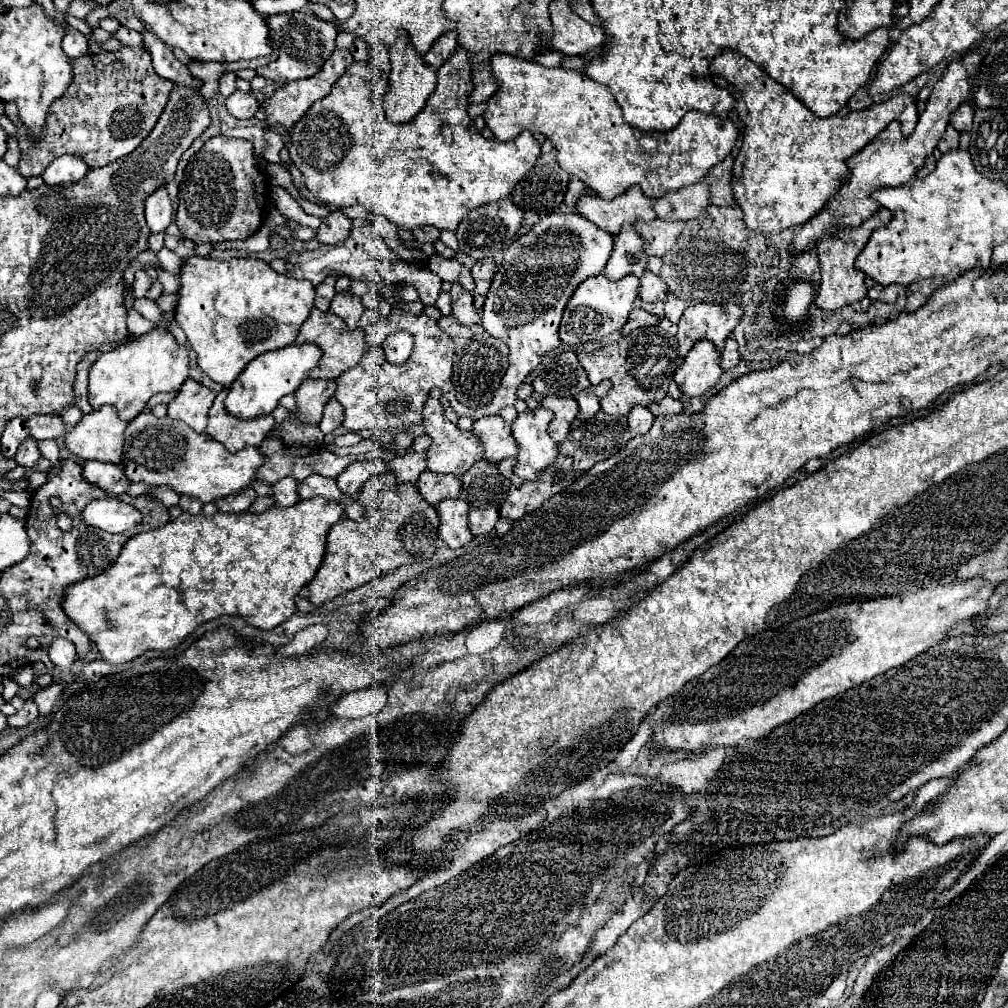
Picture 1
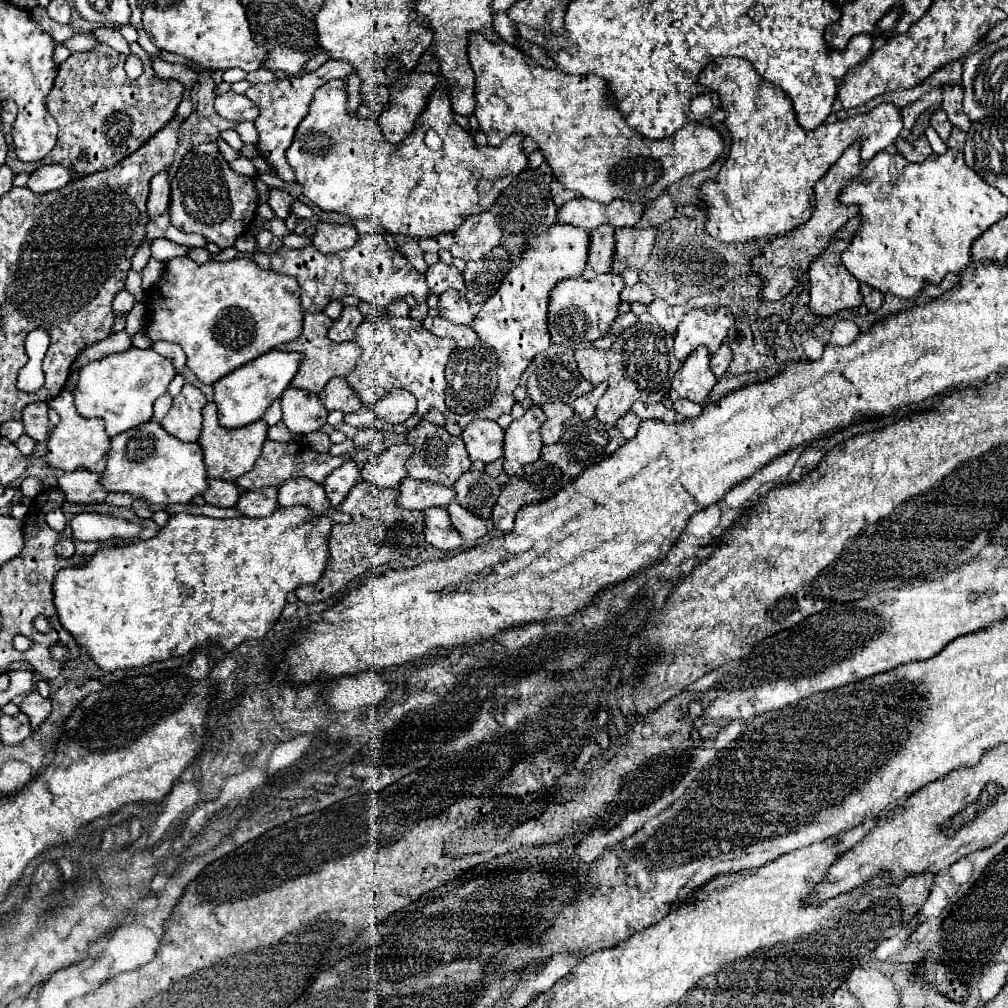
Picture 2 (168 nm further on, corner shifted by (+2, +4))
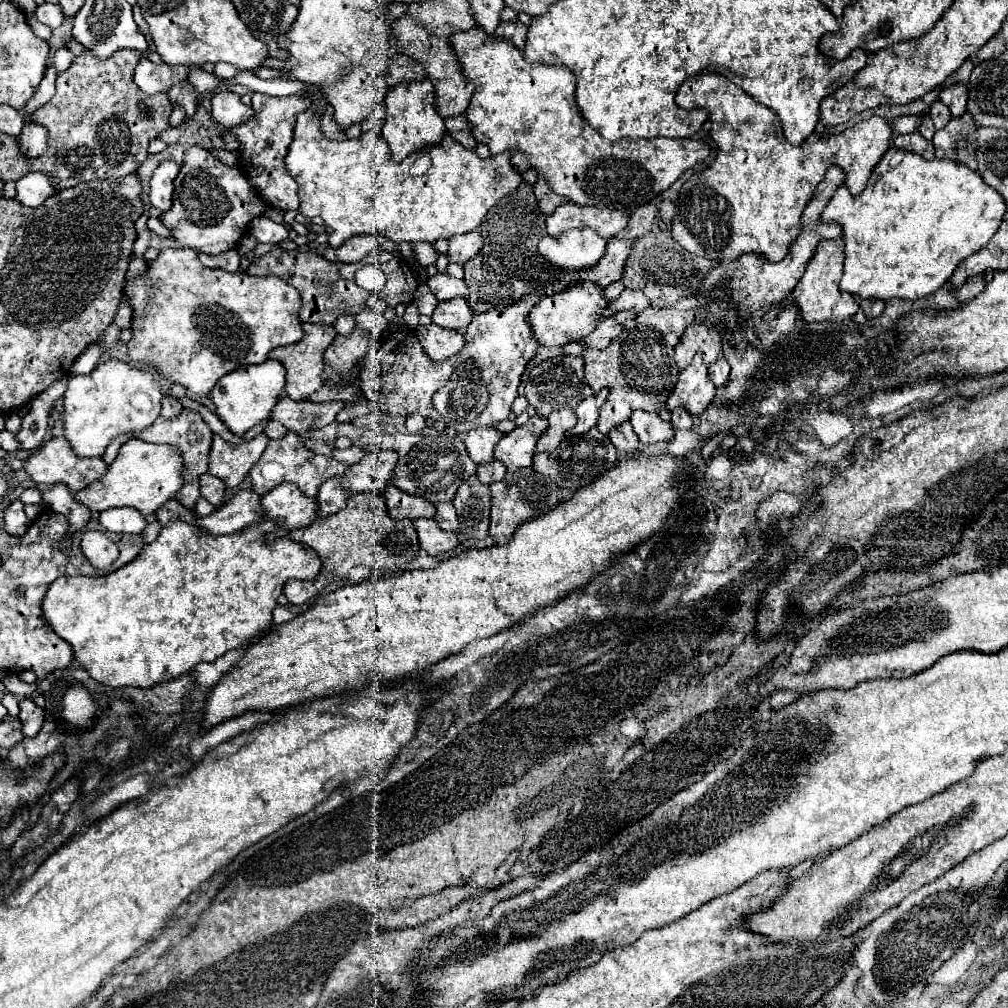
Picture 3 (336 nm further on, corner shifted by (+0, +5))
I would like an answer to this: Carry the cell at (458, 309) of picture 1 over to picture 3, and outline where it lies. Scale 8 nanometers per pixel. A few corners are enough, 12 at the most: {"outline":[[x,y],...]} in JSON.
{"outline":[[465,299],[441,301],[431,319],[439,327],[461,331],[473,311]]}

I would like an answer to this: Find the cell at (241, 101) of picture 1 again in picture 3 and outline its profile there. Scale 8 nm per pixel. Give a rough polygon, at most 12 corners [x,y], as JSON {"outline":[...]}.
{"outline":[[237,93],[211,97],[211,117],[227,129],[249,121],[253,109]]}

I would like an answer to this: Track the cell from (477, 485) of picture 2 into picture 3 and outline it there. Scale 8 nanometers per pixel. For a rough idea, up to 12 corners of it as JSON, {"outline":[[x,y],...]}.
{"outline":[[469,477],[453,499],[461,541],[483,541],[491,491]]}

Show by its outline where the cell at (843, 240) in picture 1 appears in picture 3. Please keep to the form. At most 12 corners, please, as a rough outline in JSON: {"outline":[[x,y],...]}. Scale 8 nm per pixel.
{"outline":[[843,239],[821,241],[793,299],[805,321],[859,311],[839,291]]}

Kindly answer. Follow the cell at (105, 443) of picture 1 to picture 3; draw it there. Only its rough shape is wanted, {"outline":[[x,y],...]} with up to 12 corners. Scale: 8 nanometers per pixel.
{"outline":[[65,437],[43,443],[25,461],[39,485],[71,491],[105,473],[99,457],[79,459]]}

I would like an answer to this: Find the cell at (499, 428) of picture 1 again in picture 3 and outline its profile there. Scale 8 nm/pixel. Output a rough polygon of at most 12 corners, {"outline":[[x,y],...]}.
{"outline":[[479,427],[463,437],[475,463],[495,459],[493,449],[503,435],[495,427]]}

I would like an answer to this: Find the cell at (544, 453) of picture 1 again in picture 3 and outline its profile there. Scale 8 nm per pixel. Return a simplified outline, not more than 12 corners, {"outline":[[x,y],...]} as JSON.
{"outline":[[535,415],[497,443],[507,483],[531,465],[535,443],[547,421]]}

